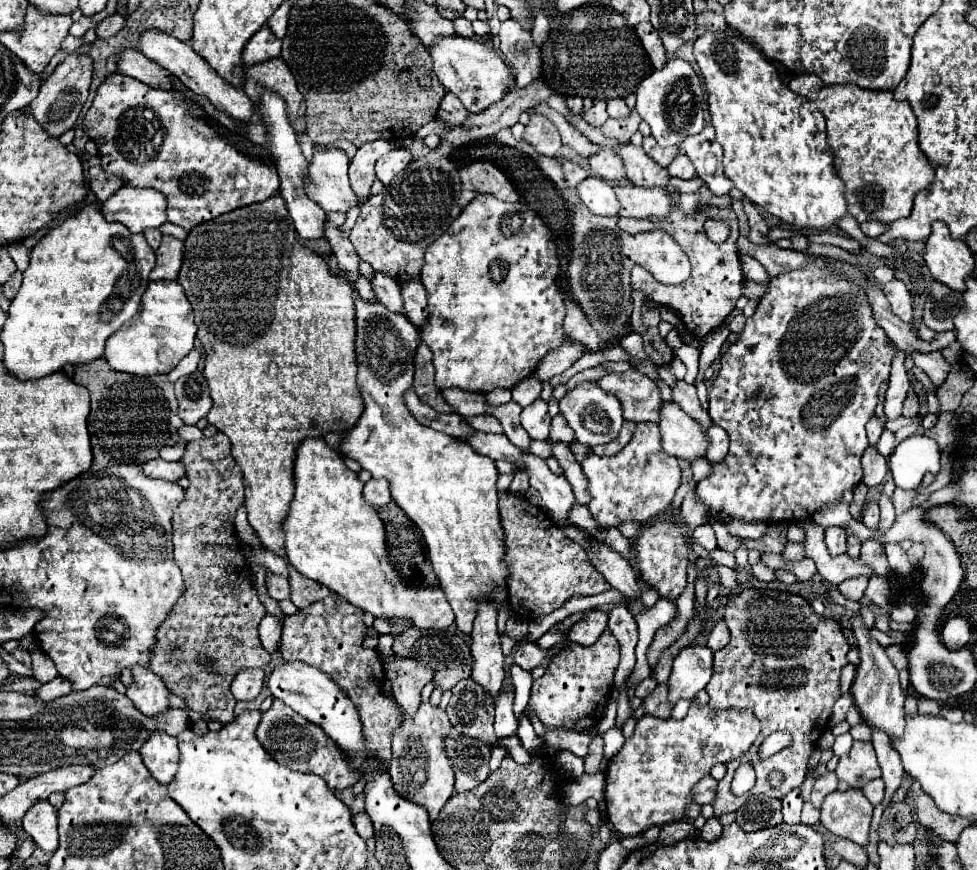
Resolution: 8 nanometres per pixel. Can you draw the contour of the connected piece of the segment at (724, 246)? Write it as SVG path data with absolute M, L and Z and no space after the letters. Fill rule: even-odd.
M673 194L673 212L667 216L667 218L645 218L645 220L637 220L637 218L619 218L619 228L629 232L631 235L641 234L641 232L651 232L655 228L659 230L665 230L669 236L673 236L677 240L677 244L683 248L683 252L689 256L689 262L693 266L693 272L691 276L677 284L677 286L671 286L671 284L661 284L653 278L653 274L649 270L645 270L643 266L635 266L631 270L631 286L633 290L641 288L645 292L645 298L647 300L653 300L657 304L663 304L663 306L669 306L673 308L683 324L687 326L687 330L697 336L697 338L703 338L707 336L713 328L721 326L725 322L725 318L733 312L737 300L741 298L741 286L743 286L743 272L741 272L741 260L739 260L739 252L735 248L735 240L739 236L739 230L737 230L737 218L731 210L719 210L719 208L711 208L705 212L693 212L689 216L683 216L679 212L679 196ZM707 218L719 218L719 220L725 220L729 222L729 228L731 228L731 234L725 242L721 244L715 244L709 240L709 236L705 234L705 220Z

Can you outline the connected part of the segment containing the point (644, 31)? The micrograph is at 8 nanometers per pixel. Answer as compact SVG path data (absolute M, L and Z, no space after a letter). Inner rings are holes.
M641 22L635 26L635 32L637 36L641 38L641 44L645 48L645 52L649 54L649 60L653 64L653 68L663 68L665 60L667 60L667 54L665 54L665 48L661 44L661 38L659 34L653 30L651 22Z

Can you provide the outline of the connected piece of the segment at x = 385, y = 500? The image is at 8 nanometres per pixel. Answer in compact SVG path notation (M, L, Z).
M369 480L365 484L365 490L363 490L363 496L365 500L375 506L375 508L383 508L391 502L391 492L389 492L389 482L387 480Z

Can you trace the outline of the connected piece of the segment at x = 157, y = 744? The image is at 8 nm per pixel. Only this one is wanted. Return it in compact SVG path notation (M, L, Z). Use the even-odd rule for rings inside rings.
M153 732L151 738L147 738L147 742L141 746L139 754L143 756L143 762L149 768L149 772L161 784L169 784L173 780L179 762L177 738L165 732Z

